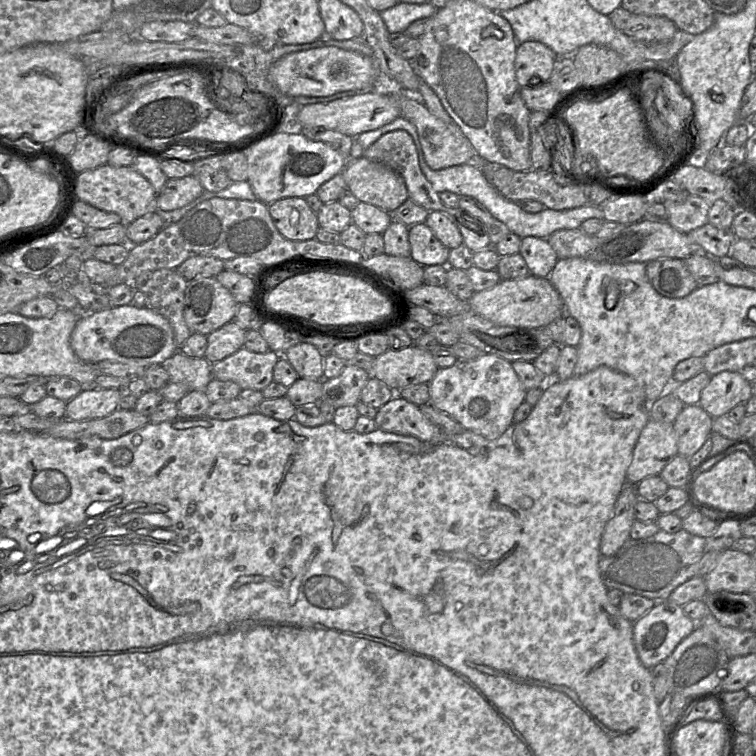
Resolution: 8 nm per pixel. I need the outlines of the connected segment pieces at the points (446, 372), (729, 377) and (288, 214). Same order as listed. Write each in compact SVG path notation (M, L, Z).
M482 353L473 360L457 360L446 368L438 368L428 383L430 403L451 416L465 430L473 431L487 439L500 437L513 423L516 409L525 401L523 387L512 363L490 353Z
M719 372L702 390L699 405L713 418L726 415L739 403L752 397L752 383L739 373Z
M283 198L267 205L275 227L285 238L304 241L316 237L317 213L308 206L305 198Z

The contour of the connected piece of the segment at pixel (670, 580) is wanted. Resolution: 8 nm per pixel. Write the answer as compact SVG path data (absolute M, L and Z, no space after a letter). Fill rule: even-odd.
M681 529L676 533L659 530L645 539L628 540L611 556L600 553L600 576L608 589L619 589L657 601L665 601L681 584L696 575L699 561L705 553L705 538Z

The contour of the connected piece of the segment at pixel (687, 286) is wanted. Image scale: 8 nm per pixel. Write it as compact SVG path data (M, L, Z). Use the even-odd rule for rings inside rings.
M665 258L648 262L646 274L655 290L668 298L683 298L698 287L684 259Z

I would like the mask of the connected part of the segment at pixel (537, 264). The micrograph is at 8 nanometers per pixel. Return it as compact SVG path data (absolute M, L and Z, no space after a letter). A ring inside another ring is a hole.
M521 238L519 253L524 258L530 274L537 277L549 277L558 261L557 253L546 238Z

